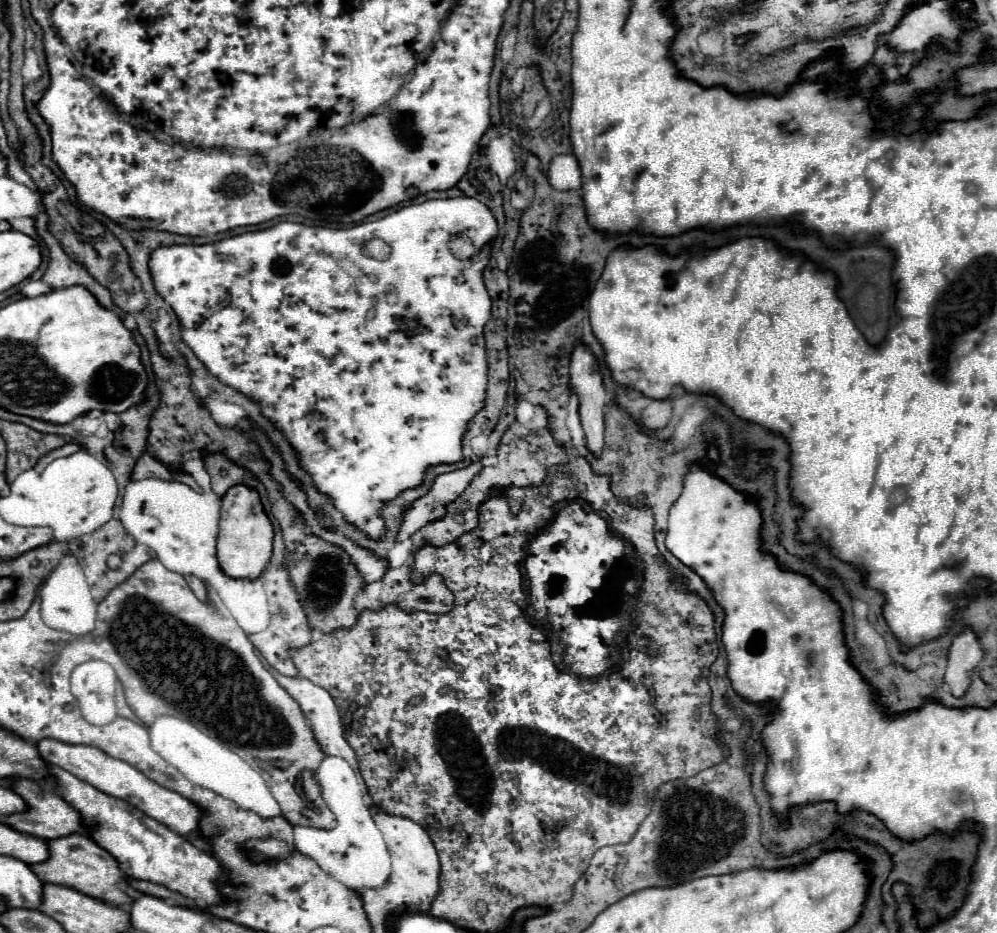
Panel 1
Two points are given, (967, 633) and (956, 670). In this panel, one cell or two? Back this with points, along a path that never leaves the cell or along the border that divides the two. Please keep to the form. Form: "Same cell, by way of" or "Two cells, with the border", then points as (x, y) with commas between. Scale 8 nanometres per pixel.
Same cell, by way of (961, 651)

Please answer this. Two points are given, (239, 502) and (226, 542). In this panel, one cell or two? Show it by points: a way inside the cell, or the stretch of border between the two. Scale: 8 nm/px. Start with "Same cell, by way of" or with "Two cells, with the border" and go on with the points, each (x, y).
Same cell, by way of (236, 540)

